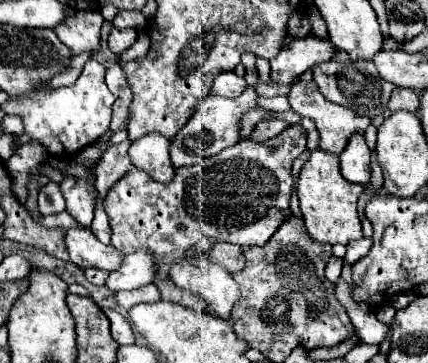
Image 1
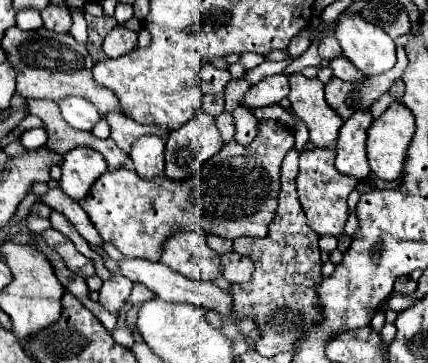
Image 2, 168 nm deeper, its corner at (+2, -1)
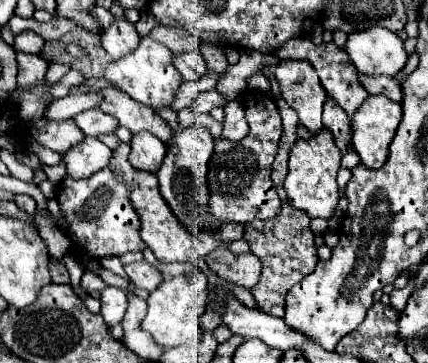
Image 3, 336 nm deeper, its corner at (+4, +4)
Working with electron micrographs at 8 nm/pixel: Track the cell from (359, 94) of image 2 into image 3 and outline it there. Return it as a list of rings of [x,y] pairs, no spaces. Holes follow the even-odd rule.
[[[326,99],[322,123],[332,133],[336,147],[342,153],[346,153],[350,149],[350,141],[352,141],[352,137],[350,137],[350,121],[348,121],[346,111],[342,111],[342,107],[338,107],[338,103],[334,103],[334,99]]]

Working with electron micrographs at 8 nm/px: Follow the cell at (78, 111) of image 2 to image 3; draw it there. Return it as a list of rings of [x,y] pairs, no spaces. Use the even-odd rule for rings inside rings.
[[[100,109],[82,111],[74,117],[74,121],[86,135],[108,135],[118,129],[118,119]]]

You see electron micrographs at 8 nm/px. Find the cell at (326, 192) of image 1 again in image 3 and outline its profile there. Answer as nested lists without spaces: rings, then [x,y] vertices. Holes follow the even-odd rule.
[[[320,131],[310,139],[298,139],[298,143],[290,149],[288,159],[288,175],[284,179],[284,189],[288,191],[288,203],[296,209],[306,211],[310,217],[330,219],[338,205],[338,185],[336,173],[340,169],[340,151],[334,147],[334,139],[330,131]]]

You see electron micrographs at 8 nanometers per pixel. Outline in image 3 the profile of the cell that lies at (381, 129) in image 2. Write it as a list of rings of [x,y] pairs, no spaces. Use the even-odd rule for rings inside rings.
[[[368,95],[368,99],[356,109],[356,113],[352,115],[352,147],[366,167],[378,169],[386,163],[388,145],[396,135],[400,121],[402,121],[402,105],[390,101],[384,95]]]

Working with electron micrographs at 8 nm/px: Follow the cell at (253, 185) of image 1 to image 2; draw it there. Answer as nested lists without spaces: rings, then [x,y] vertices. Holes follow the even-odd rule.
[[[274,120],[260,122],[258,136],[248,144],[224,144],[198,174],[174,182],[166,176],[156,180],[142,180],[134,170],[118,168],[104,172],[96,180],[88,200],[82,208],[104,238],[112,242],[124,256],[146,258],[158,262],[164,242],[176,232],[204,230],[228,240],[242,236],[264,238],[272,216],[276,216],[280,192],[280,164],[288,150],[294,148],[294,132],[276,124]]]

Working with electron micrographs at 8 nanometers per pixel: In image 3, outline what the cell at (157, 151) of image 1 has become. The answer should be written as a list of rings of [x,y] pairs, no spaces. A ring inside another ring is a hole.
[[[138,133],[132,137],[132,143],[130,143],[130,155],[128,155],[128,161],[140,169],[140,171],[150,171],[150,173],[156,173],[166,157],[166,145],[154,137],[152,133]]]

